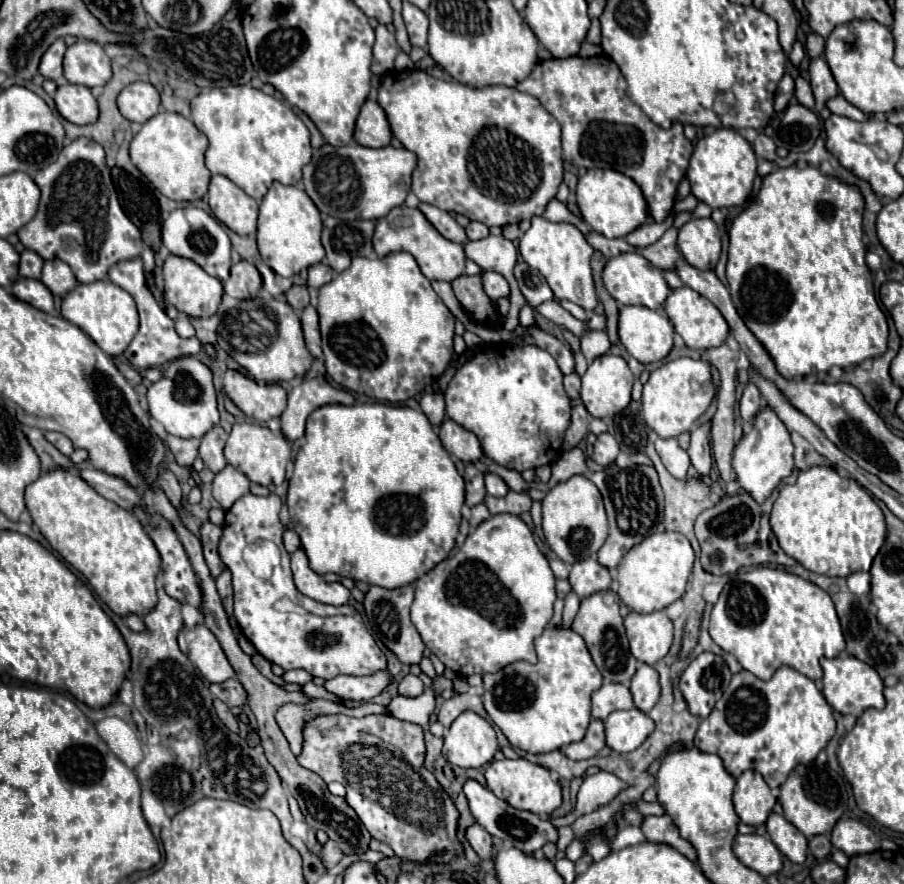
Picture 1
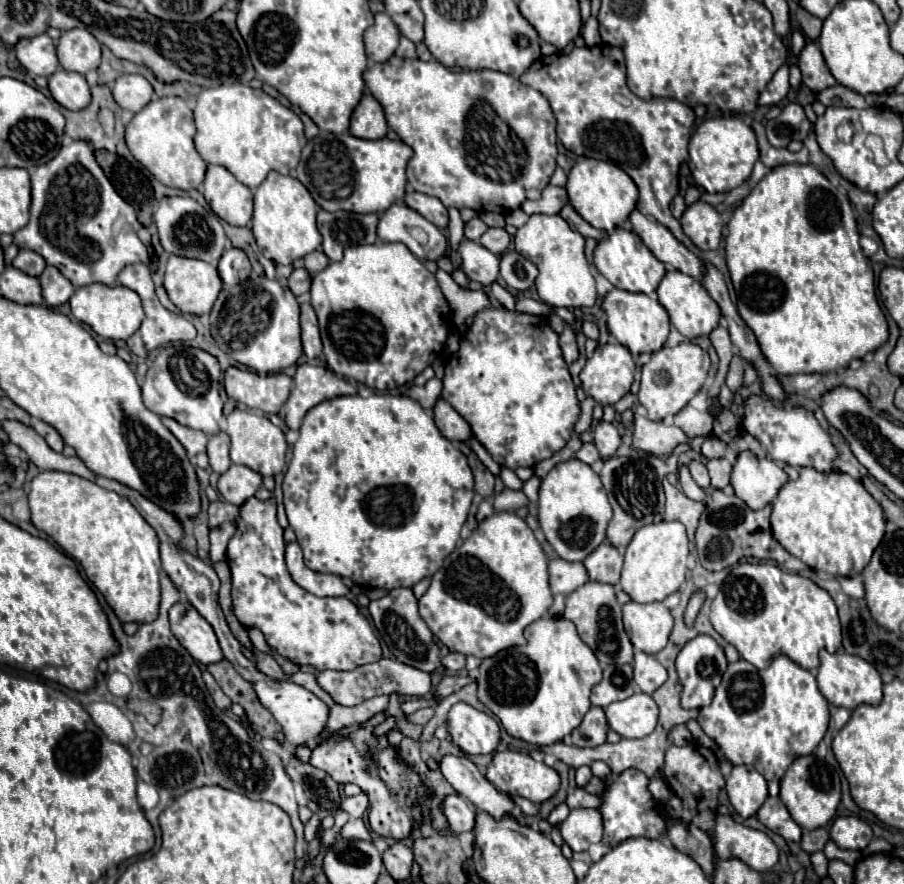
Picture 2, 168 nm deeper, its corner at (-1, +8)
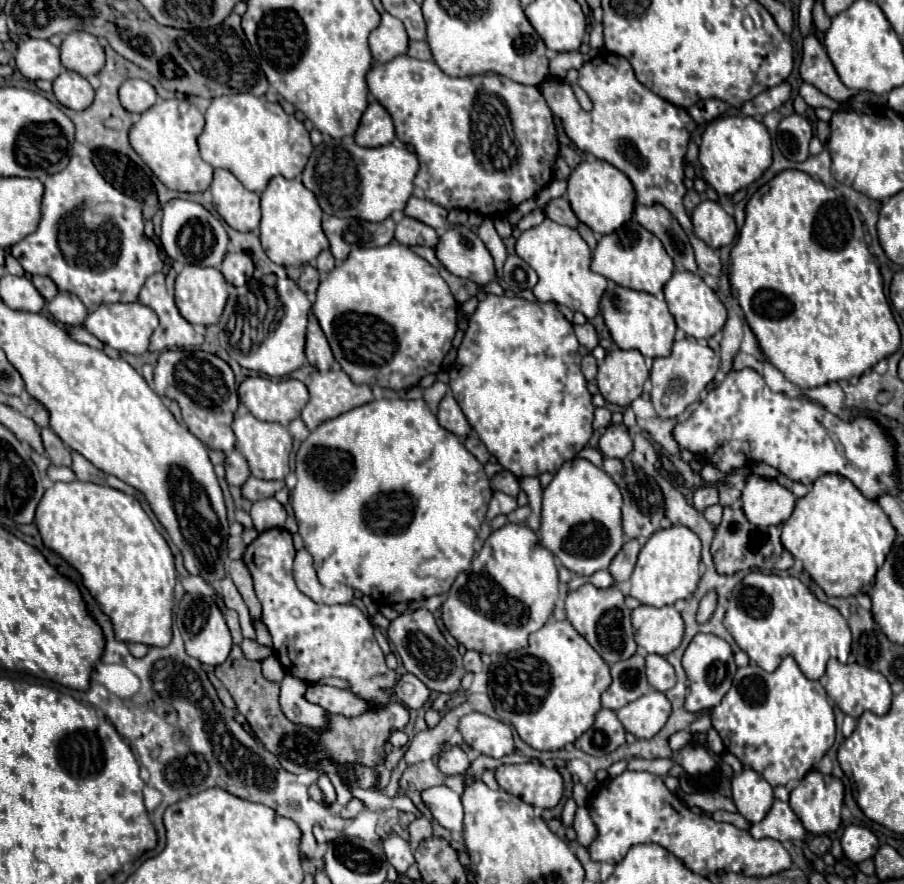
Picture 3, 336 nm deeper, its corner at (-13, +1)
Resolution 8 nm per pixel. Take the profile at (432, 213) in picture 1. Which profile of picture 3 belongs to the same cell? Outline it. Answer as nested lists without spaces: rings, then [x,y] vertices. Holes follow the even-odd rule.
[[[410,197],[406,203],[404,213],[408,217],[414,217],[434,229],[444,229],[448,225],[448,211],[428,199],[418,199],[418,197]]]

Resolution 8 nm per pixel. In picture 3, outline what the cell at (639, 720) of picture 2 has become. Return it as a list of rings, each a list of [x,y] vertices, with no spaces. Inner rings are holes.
[[[652,689],[644,697],[618,709],[616,717],[628,733],[632,733],[638,739],[648,739],[654,737],[666,725],[670,713],[672,709],[666,695]]]

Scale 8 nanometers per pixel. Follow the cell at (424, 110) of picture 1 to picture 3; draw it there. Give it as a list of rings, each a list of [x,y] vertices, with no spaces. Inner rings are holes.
[[[408,55],[374,65],[366,75],[366,81],[370,93],[390,113],[396,137],[420,153],[420,171],[414,185],[424,191],[426,199],[446,209],[464,209],[498,219],[512,207],[534,199],[540,189],[552,181],[552,169],[556,165],[560,145],[554,115],[538,87],[520,85],[496,73],[450,77],[434,61],[420,61]],[[460,143],[464,143],[470,151],[458,155],[456,149]]]

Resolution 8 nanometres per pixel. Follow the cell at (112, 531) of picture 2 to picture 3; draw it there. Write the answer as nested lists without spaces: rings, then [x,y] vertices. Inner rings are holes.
[[[86,481],[54,483],[46,489],[34,521],[42,541],[82,575],[84,585],[110,615],[116,639],[156,647],[170,643],[174,557],[166,539],[134,497]]]

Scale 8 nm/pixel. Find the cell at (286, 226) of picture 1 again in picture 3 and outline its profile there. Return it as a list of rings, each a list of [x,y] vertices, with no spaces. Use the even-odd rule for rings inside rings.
[[[274,177],[270,185],[260,195],[262,221],[260,221],[260,241],[266,255],[284,267],[302,267],[316,259],[324,249],[328,249],[328,239],[322,231],[322,209],[316,205],[316,197],[300,185],[300,179]]]

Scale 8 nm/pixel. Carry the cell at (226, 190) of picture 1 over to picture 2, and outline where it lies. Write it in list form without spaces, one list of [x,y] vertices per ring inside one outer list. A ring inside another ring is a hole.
[[[210,164],[204,178],[204,198],[212,212],[232,226],[246,226],[252,218],[252,192],[224,166]]]

